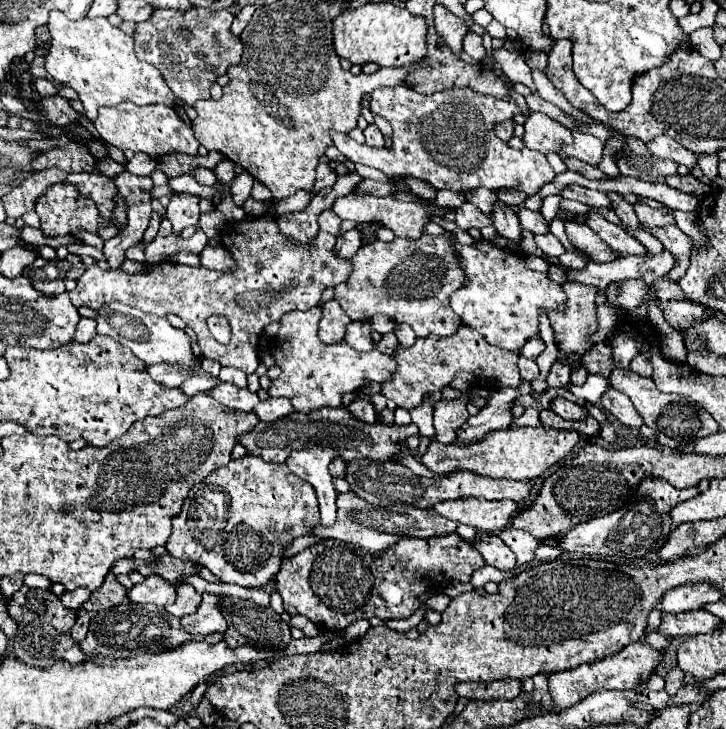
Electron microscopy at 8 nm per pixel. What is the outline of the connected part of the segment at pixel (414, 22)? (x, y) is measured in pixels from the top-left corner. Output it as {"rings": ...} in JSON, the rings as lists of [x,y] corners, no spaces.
{"rings":[[[392,1],[366,3],[350,13],[340,13],[334,19],[334,49],[338,57],[350,63],[376,63],[380,67],[404,67],[426,57],[426,33],[428,25],[420,15],[408,13],[404,7]]]}

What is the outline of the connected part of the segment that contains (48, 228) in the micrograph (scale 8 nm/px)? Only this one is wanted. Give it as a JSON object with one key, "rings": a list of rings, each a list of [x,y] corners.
{"rings":[[[54,183],[36,201],[40,229],[46,237],[64,237],[64,235],[72,235],[74,231],[98,233],[106,227],[116,227],[120,233],[120,231],[124,231],[124,225],[128,223],[128,213],[124,207],[124,197],[120,197],[120,193],[116,195],[116,201],[120,201],[120,205],[116,205],[116,221],[100,221],[100,211],[96,209],[96,205],[92,205],[92,201],[84,201],[84,197],[80,197],[80,193],[76,193],[76,185]]]}

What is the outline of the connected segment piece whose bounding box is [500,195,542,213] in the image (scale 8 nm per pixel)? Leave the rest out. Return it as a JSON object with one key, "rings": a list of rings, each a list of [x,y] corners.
{"rings":[[[532,195],[532,197],[528,197],[528,199],[526,199],[526,201],[524,201],[524,203],[522,203],[522,205],[518,205],[518,207],[514,207],[514,205],[507,205],[507,204],[504,204],[503,202],[500,202],[500,203],[502,203],[503,205],[506,205],[506,207],[508,207],[508,209],[512,209],[512,211],[514,211],[516,213],[518,213],[522,209],[530,209],[530,211],[540,211],[540,205],[542,205],[542,199],[540,199],[540,197],[538,197],[538,195]]]}

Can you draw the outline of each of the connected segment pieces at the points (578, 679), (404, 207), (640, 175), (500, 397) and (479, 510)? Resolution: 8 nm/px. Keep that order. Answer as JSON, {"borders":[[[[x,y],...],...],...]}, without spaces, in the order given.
{"borders":[[[[644,637],[638,643],[632,643],[624,647],[620,653],[606,657],[596,663],[586,663],[576,669],[564,671],[564,673],[550,673],[548,687],[550,687],[550,697],[552,697],[552,707],[554,711],[562,711],[572,707],[576,701],[588,697],[590,693],[604,691],[604,689],[636,689],[642,681],[648,681],[654,669],[660,665],[664,653],[658,653],[656,649],[648,647],[644,643]]],[[[356,193],[336,199],[332,211],[340,219],[352,219],[358,223],[380,223],[392,229],[398,237],[410,237],[410,239],[418,239],[422,235],[422,227],[430,217],[430,211],[424,209],[420,203],[406,203],[406,201],[396,201],[392,197],[368,197],[368,195],[356,195]]],[[[626,137],[626,147],[618,153],[618,167],[620,173],[626,177],[636,177],[642,181],[664,181],[668,175],[676,175],[678,163],[668,161],[668,159],[656,159],[650,155],[646,145],[640,139]]],[[[522,381],[518,389],[492,389],[488,405],[484,405],[476,417],[468,417],[468,421],[456,431],[456,441],[460,441],[460,445],[468,445],[468,441],[480,441],[480,437],[486,437],[496,429],[508,429],[514,419],[510,413],[512,401],[524,393],[532,393],[532,385],[528,381]]],[[[482,497],[442,501],[434,505],[434,511],[438,511],[446,519],[454,519],[458,523],[472,525],[484,533],[486,531],[496,533],[496,531],[506,529],[512,517],[520,513],[516,501],[508,501],[508,499],[488,501]]]]}

